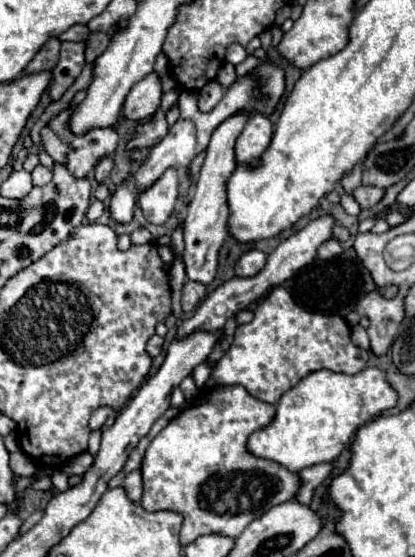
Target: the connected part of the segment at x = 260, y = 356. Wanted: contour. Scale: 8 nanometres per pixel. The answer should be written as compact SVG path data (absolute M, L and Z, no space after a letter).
M274 288L254 312L250 324L236 328L232 346L214 364L204 388L240 384L262 402L276 404L280 396L298 384L312 370L332 370L358 374L364 370L370 352L360 350L350 340L350 326L340 316L322 316L302 310L284 288Z

